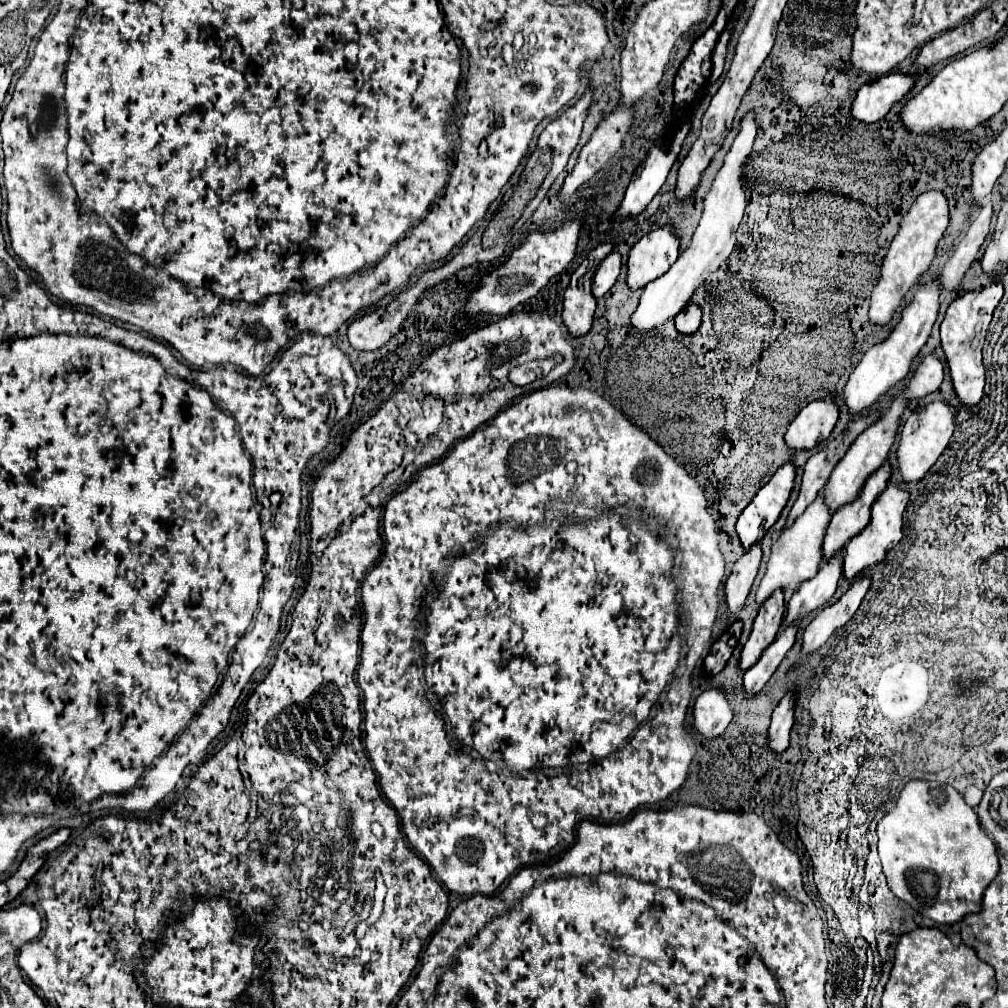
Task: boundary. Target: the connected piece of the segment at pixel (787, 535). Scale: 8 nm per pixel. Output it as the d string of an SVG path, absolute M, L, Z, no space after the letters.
M824 490L818 492L816 500L804 510L804 514L800 514L788 528L782 530L780 538L774 542L772 546L772 556L768 560L768 566L766 566L766 574L760 582L760 588L758 588L758 594L756 594L756 604L760 606L776 588L782 588L784 590L784 596L790 598L796 588L800 586L800 582L816 576L822 560L824 560L824 554L822 554L822 542L824 542L824 534L826 534L826 528L830 524L830 508L826 506L824 502Z

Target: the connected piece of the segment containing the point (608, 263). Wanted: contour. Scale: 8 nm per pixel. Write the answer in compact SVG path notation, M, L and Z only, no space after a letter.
M614 250L610 256L602 260L600 268L596 270L594 284L592 284L592 292L596 298L602 298L616 284L620 276L620 268L622 268L622 256L618 250Z

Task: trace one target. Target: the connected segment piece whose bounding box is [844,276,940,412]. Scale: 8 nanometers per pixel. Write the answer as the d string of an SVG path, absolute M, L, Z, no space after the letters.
M934 276L928 282L918 284L918 290L912 298L912 302L902 310L898 324L892 328L890 336L882 340L880 344L872 346L860 360L860 364L854 368L854 372L848 378L848 384L844 388L844 402L850 408L850 412L860 412L874 402L878 402L890 388L894 388L900 380L904 380L910 372L910 364L914 356L920 352L920 348L926 344L932 324L938 316L940 308L940 282Z

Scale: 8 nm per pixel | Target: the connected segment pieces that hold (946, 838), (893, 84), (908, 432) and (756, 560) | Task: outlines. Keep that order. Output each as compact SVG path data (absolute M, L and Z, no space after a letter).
M910 780L900 792L896 806L878 822L878 856L890 890L938 924L954 924L966 914L980 912L984 890L998 874L996 846L980 828L976 812L952 786L938 786L926 780Z
M892 72L864 84L852 102L852 116L860 122L878 122L912 90L914 82L910 74Z
M936 400L924 408L920 408L906 420L902 434L900 434L900 446L898 446L898 468L906 482L924 478L924 474L930 470L930 466L938 460L942 450L948 446L948 442L954 434L956 412L958 412L956 406L952 406L944 400Z
M756 542L734 564L732 574L726 580L726 602L728 602L730 612L736 614L742 610L742 606L750 594L750 588L754 584L754 578L758 574L760 560L762 560L762 550L760 550L760 542Z

